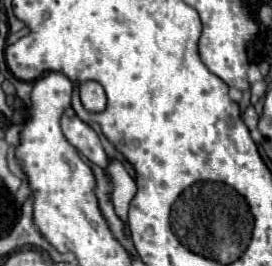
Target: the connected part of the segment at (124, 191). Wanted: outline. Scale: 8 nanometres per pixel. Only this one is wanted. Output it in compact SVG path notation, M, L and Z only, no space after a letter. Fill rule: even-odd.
M111 159L107 169L113 173L113 183L115 183L115 191L113 191L115 211L117 211L117 215L125 221L125 219L127 219L129 203L131 203L131 199L133 199L135 193L137 193L137 185L135 185L135 181L129 177L129 173L125 171L125 167L123 167L123 163L121 163L119 159Z

